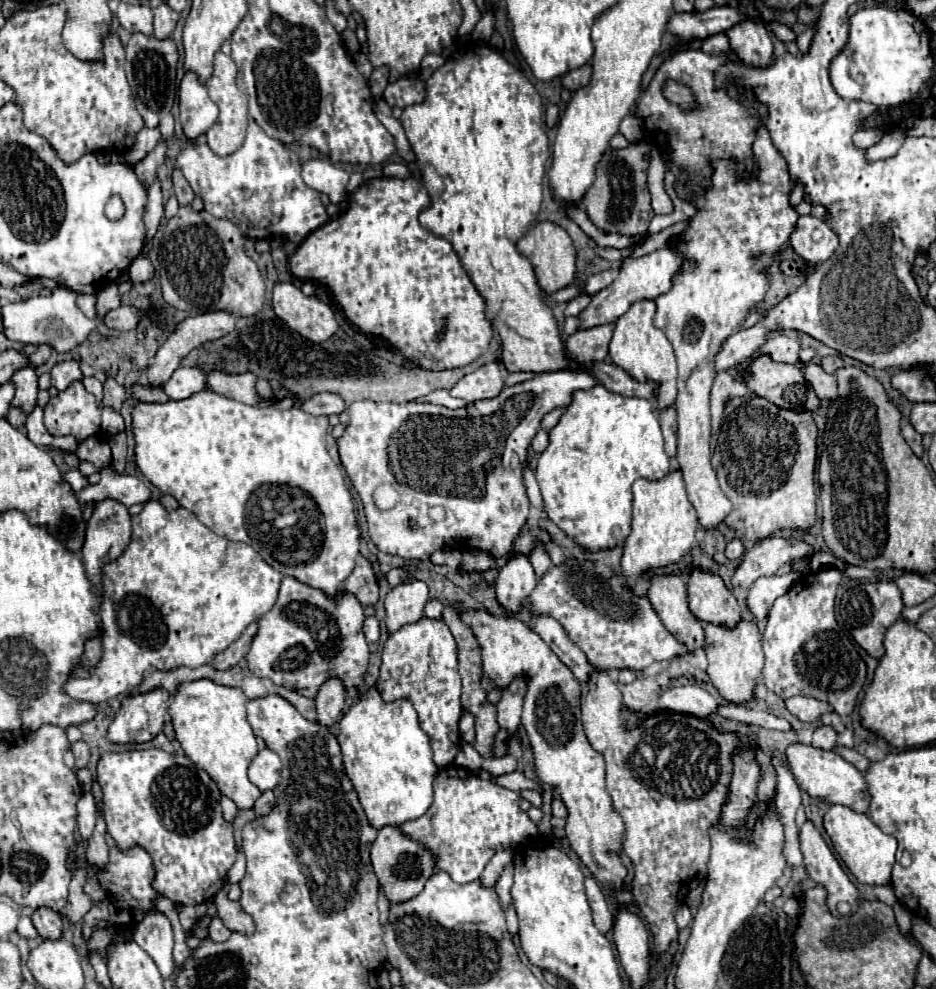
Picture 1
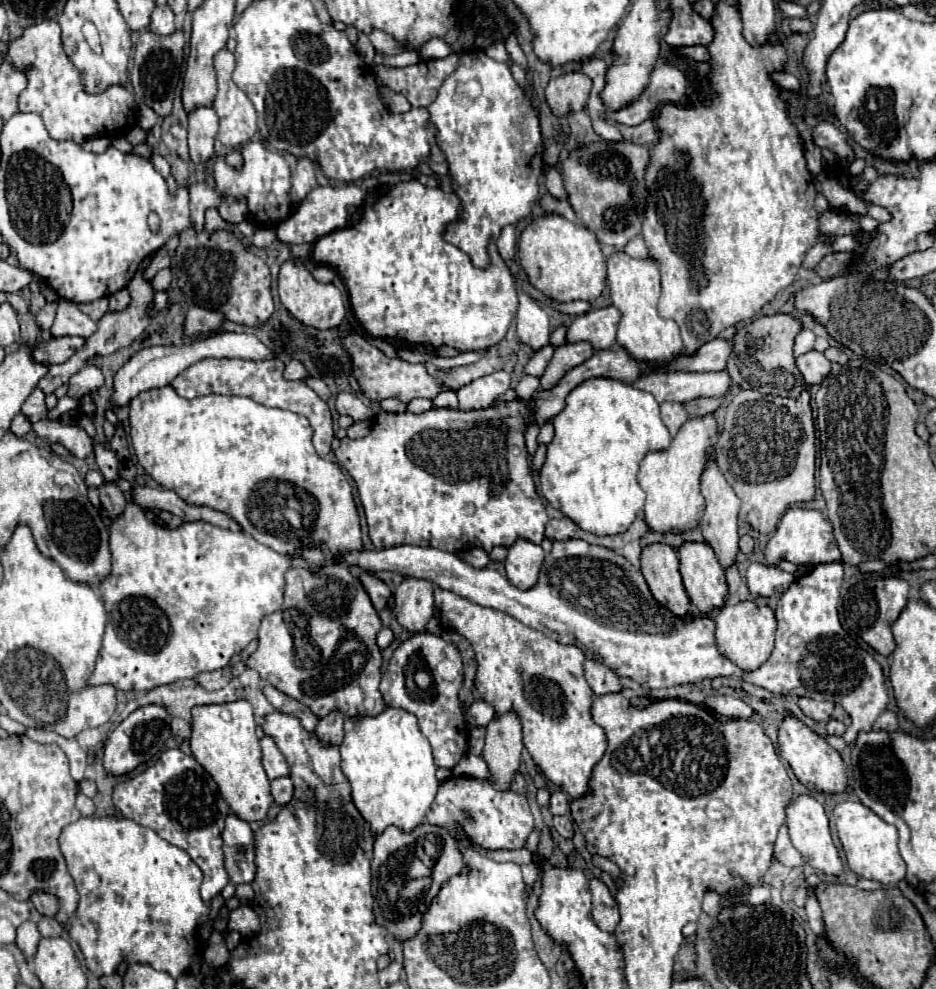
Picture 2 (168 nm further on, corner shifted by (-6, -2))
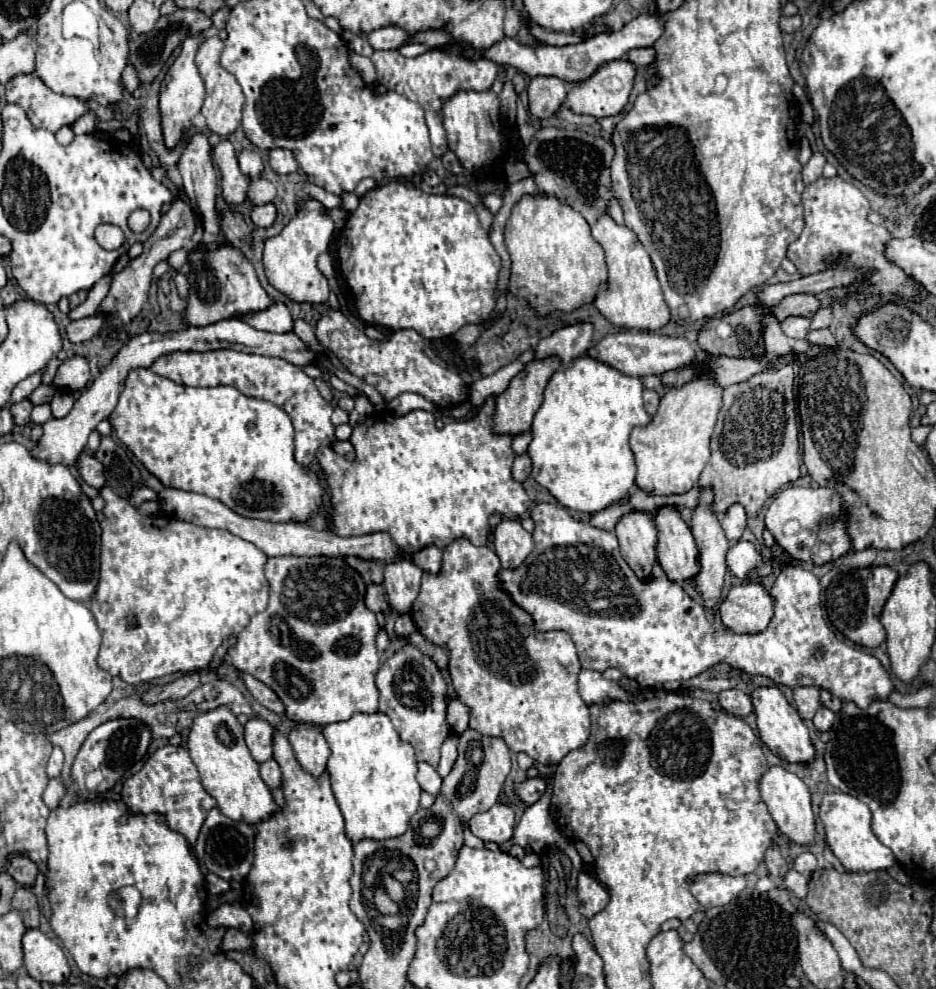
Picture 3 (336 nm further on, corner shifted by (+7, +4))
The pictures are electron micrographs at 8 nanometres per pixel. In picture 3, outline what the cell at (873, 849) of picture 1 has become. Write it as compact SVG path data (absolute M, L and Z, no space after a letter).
M832 792L824 794L822 804L820 804L820 820L824 822L826 830L826 842L832 848L834 856L842 862L842 866L848 872L870 872L870 870L888 870L890 866L896 864L894 854L890 848L886 848L872 832L870 822L872 814L870 808L860 802L856 796L844 794L844 792Z

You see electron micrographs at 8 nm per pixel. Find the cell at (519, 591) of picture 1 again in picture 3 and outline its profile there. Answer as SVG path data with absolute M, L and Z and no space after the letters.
M504 520L494 530L494 548L502 568L516 568L534 550L534 540L518 520Z

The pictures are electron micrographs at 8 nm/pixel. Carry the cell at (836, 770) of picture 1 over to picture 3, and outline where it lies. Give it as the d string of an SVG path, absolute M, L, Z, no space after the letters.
M760 686L754 688L750 694L754 704L754 714L758 722L760 740L780 758L788 762L810 762L814 758L814 746L810 742L810 732L802 718L798 716L796 708L790 706L790 702L784 698L784 694L778 690L778 686Z

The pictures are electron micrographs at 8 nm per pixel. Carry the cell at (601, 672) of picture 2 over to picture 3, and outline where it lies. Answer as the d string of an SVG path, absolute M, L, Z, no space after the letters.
M582 670L578 676L578 692L580 698L592 706L592 704L610 704L614 700L644 700L644 694L628 694L618 682L610 682L602 678L600 672L594 670Z

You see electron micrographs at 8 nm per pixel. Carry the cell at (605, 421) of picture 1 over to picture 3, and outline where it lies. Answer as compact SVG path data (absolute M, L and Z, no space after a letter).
M580 356L566 370L552 374L544 390L544 402L532 422L532 442L528 446L528 456L532 460L532 478L540 486L548 488L560 506L594 514L628 494L636 478L634 454L628 446L628 436L632 428L646 426L650 422L650 416L642 404L642 390L644 386L640 378L626 376L590 356Z

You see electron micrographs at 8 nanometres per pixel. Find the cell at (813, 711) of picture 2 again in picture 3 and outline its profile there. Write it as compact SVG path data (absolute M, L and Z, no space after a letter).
M816 686L794 688L794 702L798 706L800 716L804 720L812 720L816 710L820 708L820 690Z

